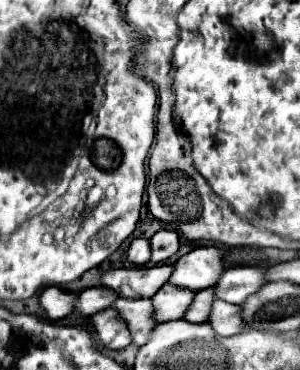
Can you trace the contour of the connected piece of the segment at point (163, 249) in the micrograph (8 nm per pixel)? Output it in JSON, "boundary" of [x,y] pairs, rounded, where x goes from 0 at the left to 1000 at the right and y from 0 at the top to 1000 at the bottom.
{"boundary":[[[527,624],[507,646],[500,646],[500,668],[507,668],[507,695],[500,705],[507,711],[533,711],[533,705],[553,705],[560,695],[573,695],[600,657],[593,657],[593,630],[587,624]]]}

